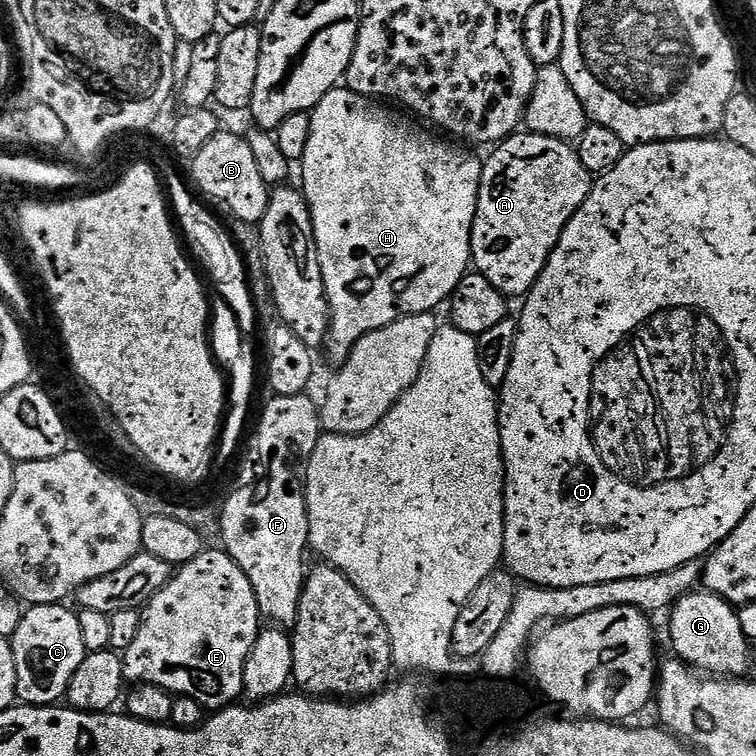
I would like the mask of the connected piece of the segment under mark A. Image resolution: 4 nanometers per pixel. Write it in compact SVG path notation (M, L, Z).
M517 131L495 145L491 152L492 157L484 160L476 217L472 223L472 264L505 298L524 298L536 285L570 218L574 218L592 192L594 176L582 166L579 151L569 141L537 132Z

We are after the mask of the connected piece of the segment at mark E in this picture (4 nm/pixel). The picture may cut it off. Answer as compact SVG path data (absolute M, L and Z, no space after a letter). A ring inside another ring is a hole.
M205 550L198 554L198 558L179 565L168 585L144 605L138 638L134 638L133 644L122 654L125 681L153 684L172 693L173 697L194 698L194 702L206 710L235 705L239 701L236 699L244 696L242 674L261 627L258 598L254 598L254 586L250 586L250 578L246 578L238 562L234 562L227 552Z

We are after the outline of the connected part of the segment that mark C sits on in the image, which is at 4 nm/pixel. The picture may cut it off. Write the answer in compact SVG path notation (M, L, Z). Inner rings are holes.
M33 604L23 613L18 628L10 637L16 671L16 698L24 706L56 706L67 697L70 678L88 655L82 642L80 617L64 604Z

